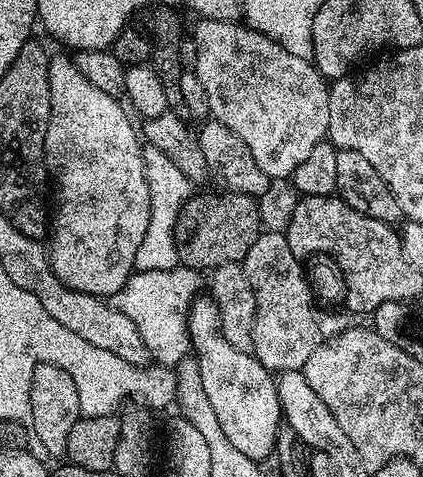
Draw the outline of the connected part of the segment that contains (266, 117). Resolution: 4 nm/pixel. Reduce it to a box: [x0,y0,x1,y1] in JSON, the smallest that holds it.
[193,19,329,181]

